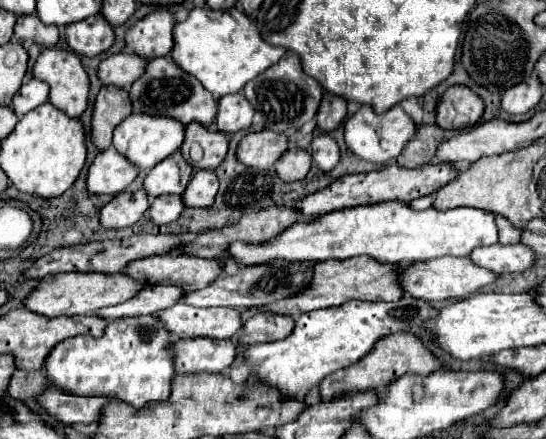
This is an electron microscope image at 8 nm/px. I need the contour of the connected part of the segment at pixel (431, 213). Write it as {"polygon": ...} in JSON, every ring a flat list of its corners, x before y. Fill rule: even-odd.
{"polygon":[[387,201,379,205,361,205,325,213,317,221,295,223,279,237,263,245,247,245,243,241,235,241,229,251,239,267,269,263,273,259,327,261,355,255,369,255,377,261,409,265,415,261,427,261,445,255,469,257,471,249,479,245,495,245,497,241,499,235,495,215,487,211,473,207,455,207,447,211,429,207,425,211,413,211,409,205,401,205,399,201]]}

